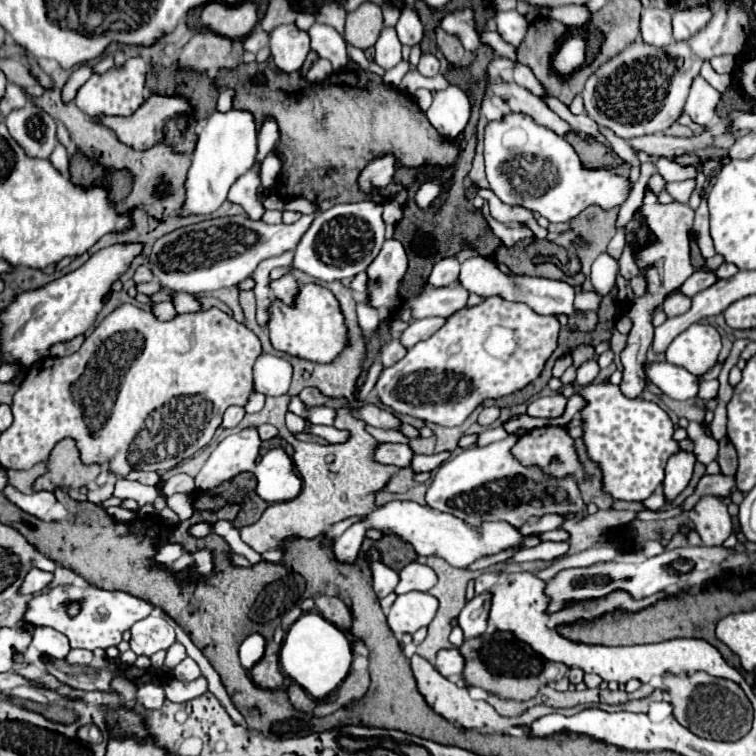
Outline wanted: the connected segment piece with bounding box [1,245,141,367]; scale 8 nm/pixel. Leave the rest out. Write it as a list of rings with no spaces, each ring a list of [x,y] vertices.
[[[111,245],[91,255],[91,259],[77,271],[67,273],[37,291],[19,295],[7,311],[1,313],[1,359],[5,363],[19,361],[23,367],[31,367],[37,359],[49,355],[49,347],[53,343],[83,335],[101,311],[103,295],[111,289],[111,283],[119,279],[119,275],[139,253],[141,245]]]

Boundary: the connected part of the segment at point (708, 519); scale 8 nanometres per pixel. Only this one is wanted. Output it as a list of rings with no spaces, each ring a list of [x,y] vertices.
[[[713,495],[701,497],[699,503],[689,511],[689,517],[705,545],[721,545],[733,531],[727,505]]]

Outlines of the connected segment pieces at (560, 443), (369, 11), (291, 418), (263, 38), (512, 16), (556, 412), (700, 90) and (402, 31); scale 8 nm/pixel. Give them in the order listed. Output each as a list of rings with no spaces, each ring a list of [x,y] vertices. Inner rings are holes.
[[[563,427],[529,431],[517,441],[517,445],[513,447],[513,455],[523,465],[539,465],[545,473],[557,477],[563,477],[565,473],[573,473],[579,477],[581,473],[581,463],[575,457],[573,439]],[[555,457],[559,457],[559,461],[553,461]]]
[[[365,1],[355,11],[347,13],[343,39],[349,45],[365,51],[375,45],[381,29],[383,29],[381,5],[377,5],[373,1]]]
[[[288,411],[285,417],[286,426],[292,434],[301,433],[305,427],[305,421],[303,418]]]
[[[255,27],[245,39],[243,39],[243,47],[245,51],[251,51],[251,53],[257,53],[259,49],[263,49],[267,45],[267,31],[263,31],[261,27]]]
[[[501,11],[495,15],[495,21],[497,21],[497,31],[501,39],[513,47],[519,47],[521,41],[525,39],[529,21],[517,11]]]
[[[549,395],[549,397],[539,397],[529,403],[527,413],[531,417],[559,417],[565,411],[565,397],[563,395]]]
[[[695,77],[691,93],[685,103],[685,113],[701,127],[707,127],[715,117],[715,107],[719,103],[721,93],[715,91],[705,79]]]
[[[409,7],[401,11],[401,19],[399,19],[395,29],[397,29],[399,41],[403,45],[417,45],[423,39],[423,25],[421,25],[417,13]]]

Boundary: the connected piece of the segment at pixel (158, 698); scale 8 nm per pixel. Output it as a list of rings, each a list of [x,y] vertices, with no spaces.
[[[147,683],[147,685],[141,685],[141,687],[137,689],[137,697],[139,697],[139,701],[143,703],[145,709],[155,711],[155,709],[159,709],[159,707],[163,705],[163,701],[165,701],[165,691],[163,691],[161,685],[151,685],[151,683]]]

